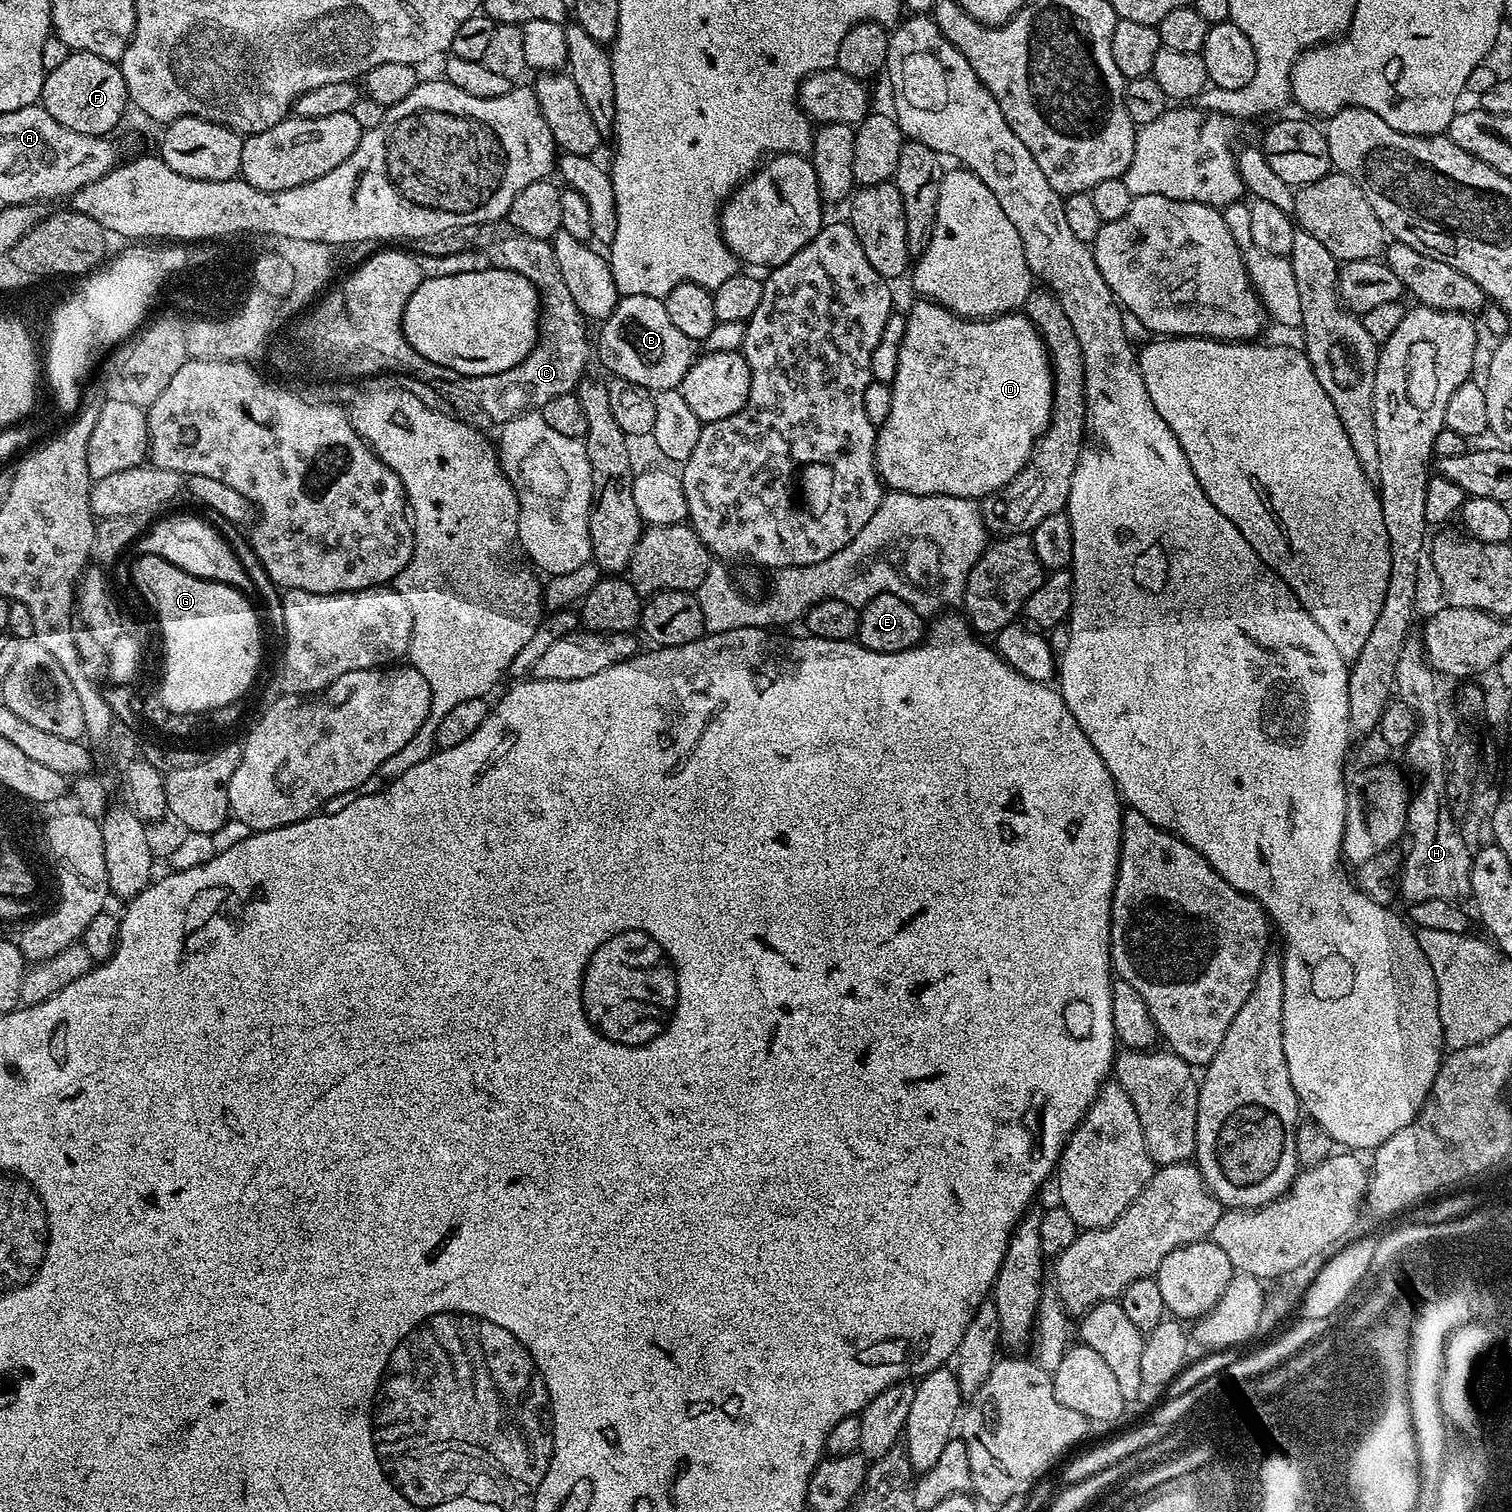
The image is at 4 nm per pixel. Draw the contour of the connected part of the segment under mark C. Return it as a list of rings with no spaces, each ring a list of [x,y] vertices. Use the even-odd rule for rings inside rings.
[[[548,260],[546,304],[548,316],[556,316],[556,328],[548,328],[548,340],[544,340],[544,344],[536,343],[530,355],[510,371],[467,381],[472,391],[476,392],[480,388],[480,397],[474,402],[475,407],[487,412],[494,424],[503,424],[527,412],[539,411],[554,398],[571,395],[585,375],[584,368],[590,358],[588,319],[578,310],[570,290],[556,284],[556,272],[561,272],[556,267],[558,264]]]

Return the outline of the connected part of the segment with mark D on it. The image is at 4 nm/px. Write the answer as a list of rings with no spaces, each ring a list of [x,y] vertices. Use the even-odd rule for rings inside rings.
[[[923,298],[915,301],[917,304],[912,309],[907,309],[904,321],[906,322],[906,330],[902,334],[902,346],[898,350],[898,366],[896,367],[896,373],[892,379],[892,409],[890,414],[886,418],[886,422],[879,425],[876,433],[876,473],[880,475],[880,479],[883,480],[885,489],[894,492],[905,492],[906,494],[918,494],[919,496],[950,496],[956,495],[958,498],[966,498],[967,500],[976,500],[978,494],[995,494],[1000,491],[1001,488],[1006,487],[1010,481],[1013,480],[1018,473],[1026,466],[1026,462],[1032,457],[1032,451],[1034,446],[1040,441],[1044,431],[1048,429],[1048,423],[1052,417],[1052,366],[1048,363],[1048,352],[1044,348],[1042,338],[1038,334],[1036,327],[1030,323],[1027,316],[1021,314],[1019,311],[1005,312],[999,316],[991,318],[965,318],[958,316],[956,313],[951,312],[950,309],[942,307],[940,304],[934,303],[932,300],[925,300]]]

